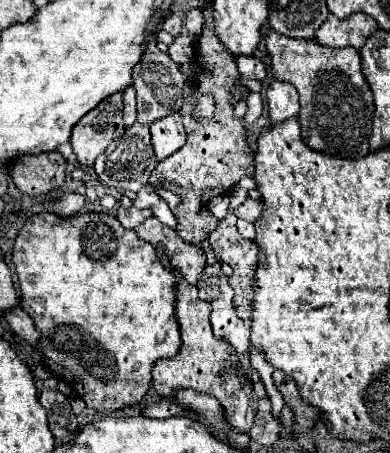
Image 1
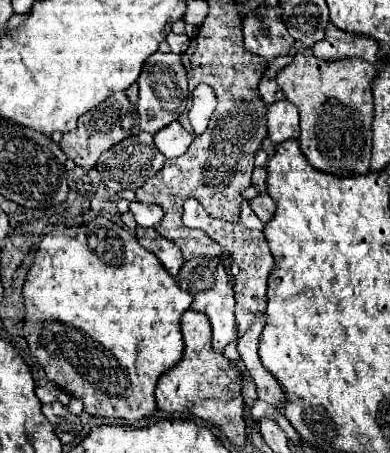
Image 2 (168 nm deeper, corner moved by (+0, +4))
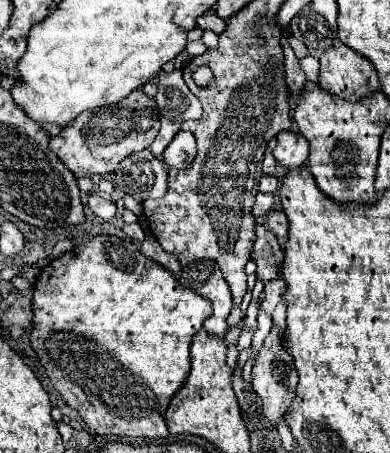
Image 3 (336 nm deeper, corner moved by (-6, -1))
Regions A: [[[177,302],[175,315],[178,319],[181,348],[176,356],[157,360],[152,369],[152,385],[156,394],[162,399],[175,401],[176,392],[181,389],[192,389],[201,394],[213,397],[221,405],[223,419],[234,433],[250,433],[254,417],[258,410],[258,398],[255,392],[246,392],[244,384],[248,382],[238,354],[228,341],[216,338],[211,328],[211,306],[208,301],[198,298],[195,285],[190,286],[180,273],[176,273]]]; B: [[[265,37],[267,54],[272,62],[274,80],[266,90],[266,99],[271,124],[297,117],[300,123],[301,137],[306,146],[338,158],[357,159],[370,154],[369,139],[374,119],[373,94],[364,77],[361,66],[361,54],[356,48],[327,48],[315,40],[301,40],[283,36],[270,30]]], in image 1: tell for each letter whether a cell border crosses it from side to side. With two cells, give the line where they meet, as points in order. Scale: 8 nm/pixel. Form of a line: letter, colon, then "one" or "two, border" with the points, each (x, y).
A: one
B: two, border (274, 79), (287, 81), (295, 89), (299, 103), (297, 117)

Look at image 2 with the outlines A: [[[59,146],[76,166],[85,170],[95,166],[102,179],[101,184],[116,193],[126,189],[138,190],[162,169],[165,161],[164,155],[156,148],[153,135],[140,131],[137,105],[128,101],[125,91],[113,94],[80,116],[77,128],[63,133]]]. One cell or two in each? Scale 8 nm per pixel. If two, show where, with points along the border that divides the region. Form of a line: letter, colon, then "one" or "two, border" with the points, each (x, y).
A: two, border (141, 131), (125, 137), (106, 149), (97, 158), (95, 165)

